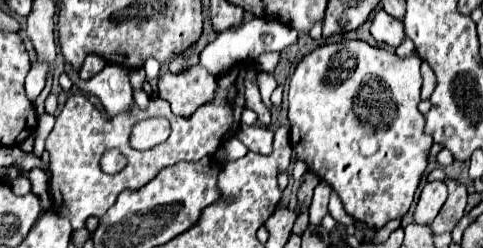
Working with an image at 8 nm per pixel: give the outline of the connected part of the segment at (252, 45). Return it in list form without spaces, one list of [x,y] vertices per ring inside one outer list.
[[[251,18],[251,20],[245,20],[237,28],[229,28],[225,32],[221,32],[215,38],[215,42],[211,42],[201,52],[201,62],[199,64],[217,76],[223,68],[235,66],[239,62],[253,62],[263,52],[281,52],[295,42],[297,42],[297,30],[293,30],[289,26],[283,26],[283,24],[275,22],[273,18]]]

